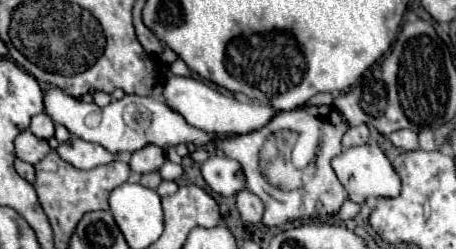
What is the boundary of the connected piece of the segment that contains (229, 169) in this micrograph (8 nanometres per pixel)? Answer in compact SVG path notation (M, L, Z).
M212 155L206 163L202 163L202 177L214 193L220 193L224 197L236 195L244 189L246 183L238 161L224 155Z

